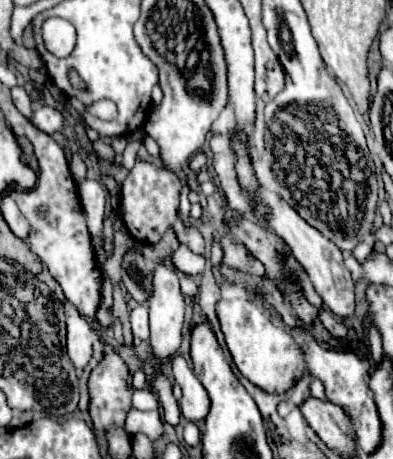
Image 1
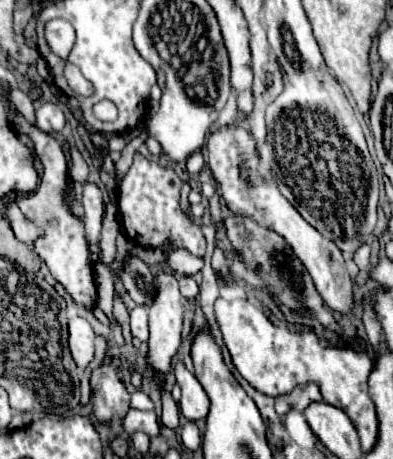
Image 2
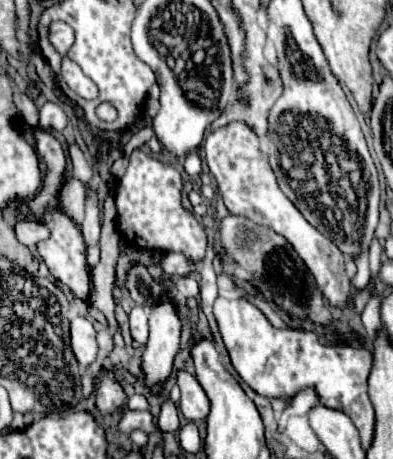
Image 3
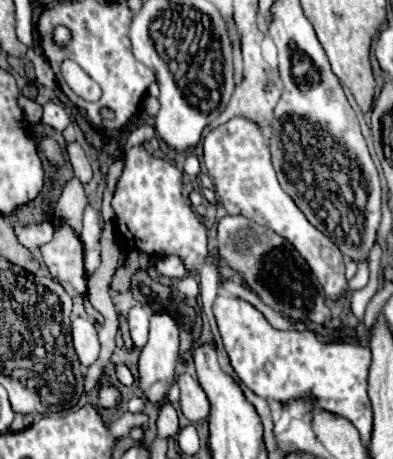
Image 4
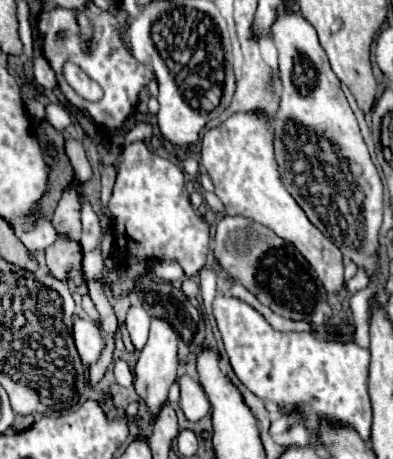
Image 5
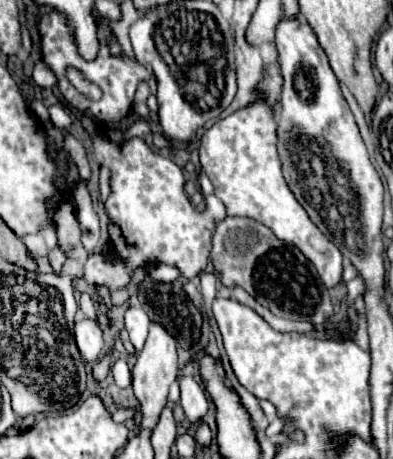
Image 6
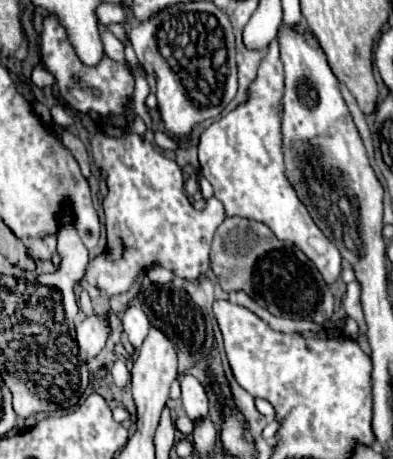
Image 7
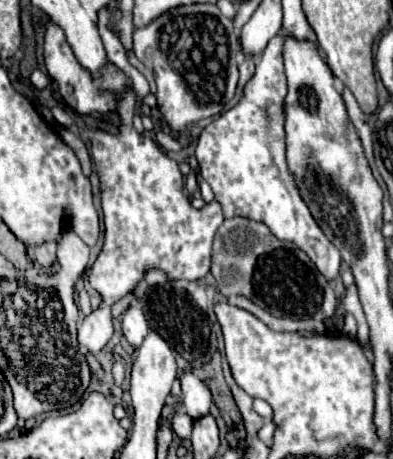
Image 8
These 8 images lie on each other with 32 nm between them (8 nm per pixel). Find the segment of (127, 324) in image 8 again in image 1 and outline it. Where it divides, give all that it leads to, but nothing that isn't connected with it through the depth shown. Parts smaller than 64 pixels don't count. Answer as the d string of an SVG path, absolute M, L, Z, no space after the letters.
M136 306L136 308L130 312L130 322L134 337L138 337L141 340L149 339L149 312L146 306Z

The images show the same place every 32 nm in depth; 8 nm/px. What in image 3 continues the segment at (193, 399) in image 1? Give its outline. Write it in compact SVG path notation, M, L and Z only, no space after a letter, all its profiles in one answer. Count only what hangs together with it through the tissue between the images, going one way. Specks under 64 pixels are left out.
M178 370L178 386L182 392L180 398L180 410L184 414L186 420L196 422L196 420L204 420L210 412L210 400L204 392L204 388L200 386L200 382L186 370Z

